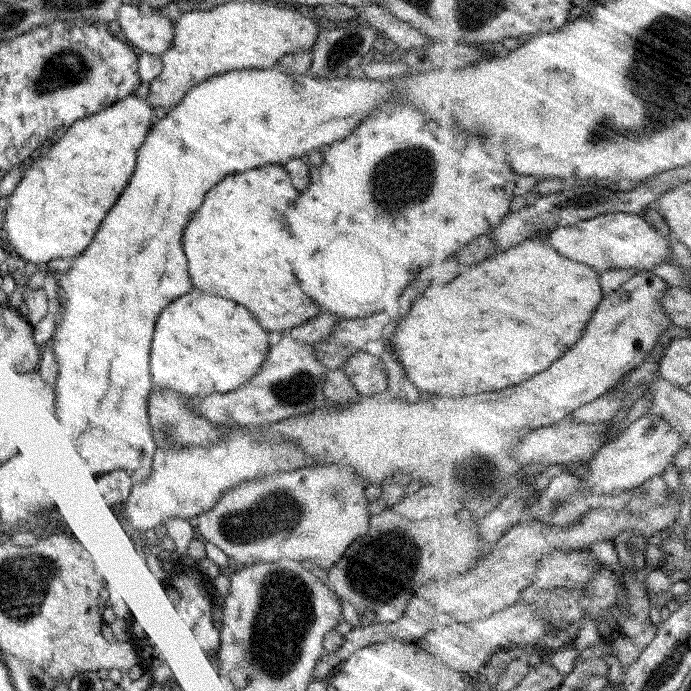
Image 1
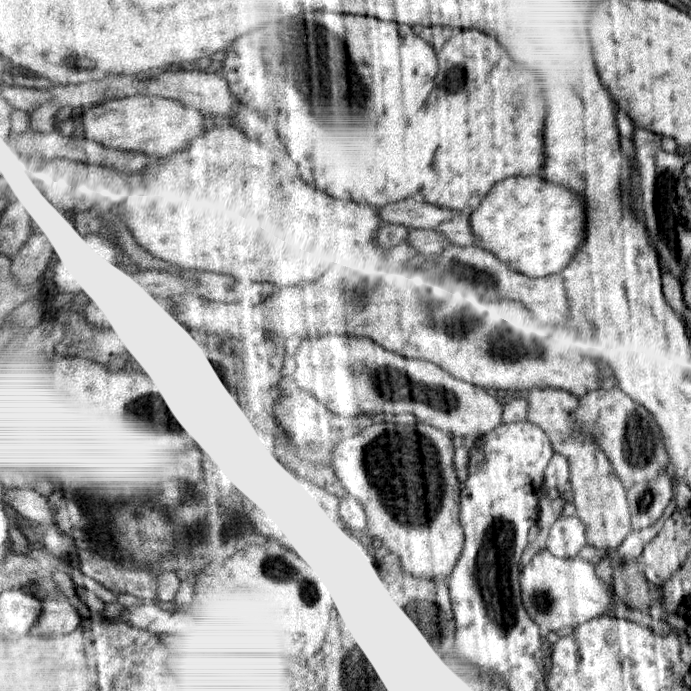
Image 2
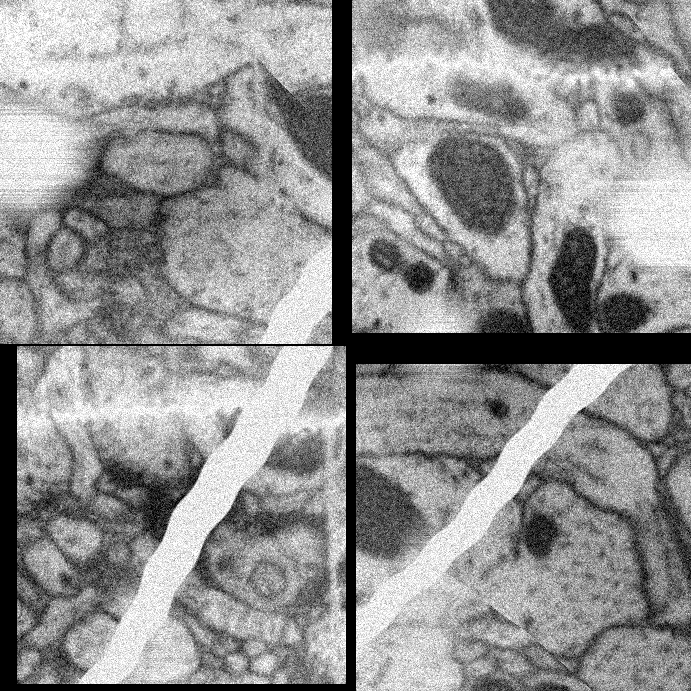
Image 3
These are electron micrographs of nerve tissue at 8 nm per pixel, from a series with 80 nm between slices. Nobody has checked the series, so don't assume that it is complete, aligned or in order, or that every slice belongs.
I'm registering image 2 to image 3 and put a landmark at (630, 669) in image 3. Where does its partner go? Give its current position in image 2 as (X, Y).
(530, 219)

